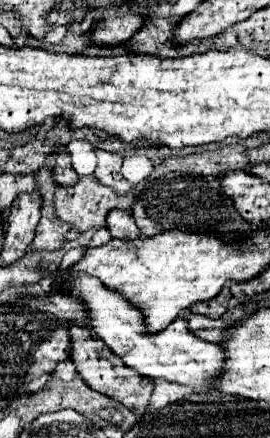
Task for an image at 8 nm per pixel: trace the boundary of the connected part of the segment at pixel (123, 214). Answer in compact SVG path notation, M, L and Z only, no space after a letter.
M111 210L107 214L107 228L113 238L123 238L123 240L135 240L141 236L135 218L131 216L129 210Z

